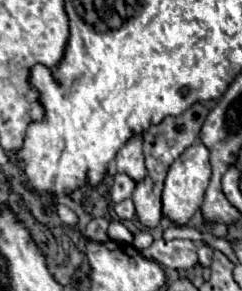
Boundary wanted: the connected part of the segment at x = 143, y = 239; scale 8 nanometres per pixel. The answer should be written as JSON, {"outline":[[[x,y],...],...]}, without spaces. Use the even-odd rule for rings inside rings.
{"outline":[[[141,230],[134,235],[132,245],[135,246],[137,250],[141,250],[148,248],[153,243],[153,240],[154,239],[149,232]]]}

